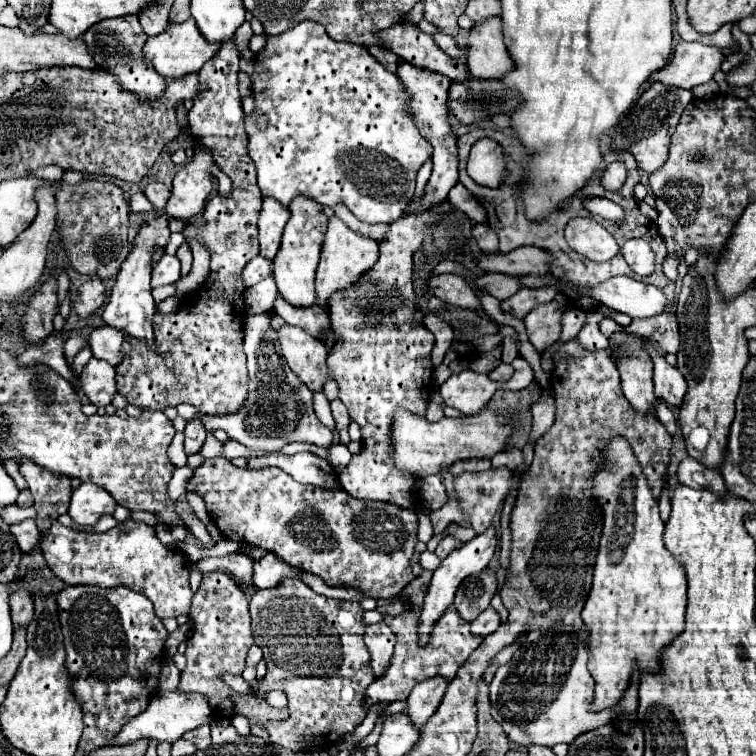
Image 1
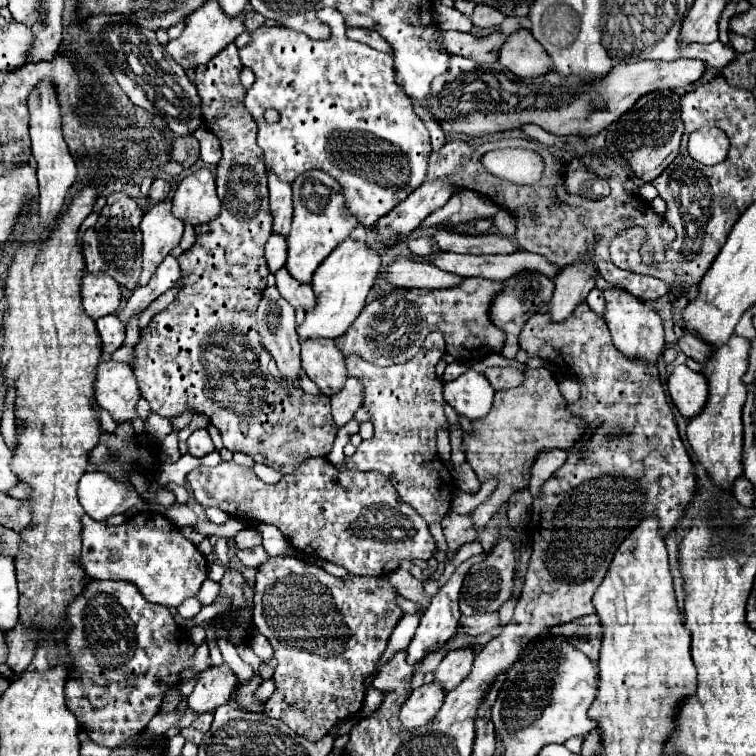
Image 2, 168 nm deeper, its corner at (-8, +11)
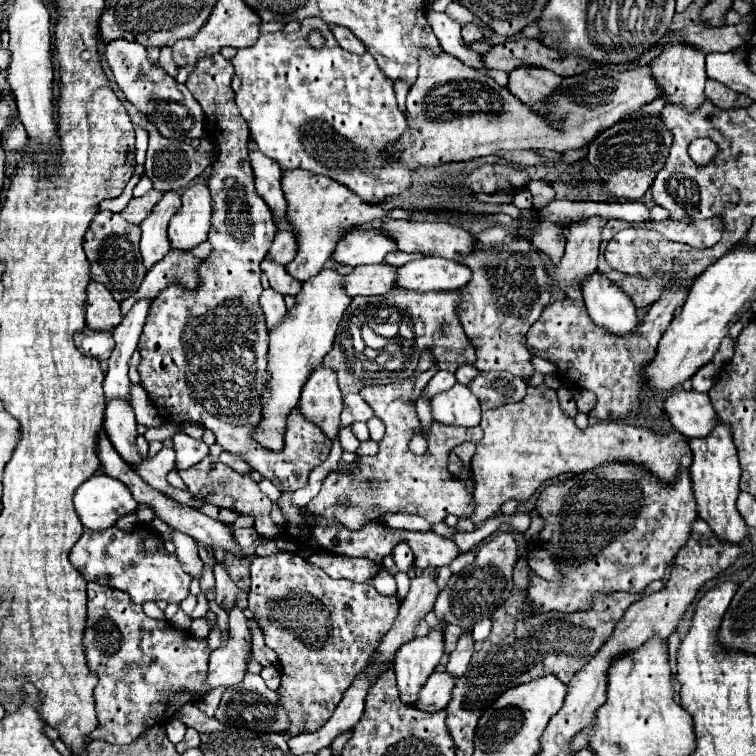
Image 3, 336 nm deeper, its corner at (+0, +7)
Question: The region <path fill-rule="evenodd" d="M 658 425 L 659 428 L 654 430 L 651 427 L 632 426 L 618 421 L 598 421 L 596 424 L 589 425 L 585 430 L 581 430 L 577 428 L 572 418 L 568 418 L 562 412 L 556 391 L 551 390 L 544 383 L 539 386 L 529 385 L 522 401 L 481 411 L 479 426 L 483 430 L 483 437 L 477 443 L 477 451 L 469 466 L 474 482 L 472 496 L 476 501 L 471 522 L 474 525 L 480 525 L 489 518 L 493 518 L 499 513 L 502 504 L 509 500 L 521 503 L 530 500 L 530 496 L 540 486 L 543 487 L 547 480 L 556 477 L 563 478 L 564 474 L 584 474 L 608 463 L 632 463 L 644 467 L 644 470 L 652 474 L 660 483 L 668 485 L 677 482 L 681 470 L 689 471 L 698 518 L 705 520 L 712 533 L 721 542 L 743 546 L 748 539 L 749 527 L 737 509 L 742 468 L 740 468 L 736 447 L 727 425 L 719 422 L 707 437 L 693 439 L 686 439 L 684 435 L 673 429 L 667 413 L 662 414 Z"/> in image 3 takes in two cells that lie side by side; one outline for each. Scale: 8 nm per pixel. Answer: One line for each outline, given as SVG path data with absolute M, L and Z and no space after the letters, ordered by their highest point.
M544 383L539 386L529 385L522 401L481 411L479 426L483 430L483 437L477 443L477 451L469 466L474 482L472 496L476 501L471 522L474 525L480 525L489 518L493 518L499 513L502 504L509 500L521 503L530 500L530 496L540 486L543 487L547 480L556 477L563 478L564 474L584 474L584 472L613 462L637 464L644 467L644 470L652 474L660 483L674 484L681 470L689 471L693 462L692 450L689 439L673 429L667 413L662 414L658 425L659 428L654 430L651 427L632 426L618 421L598 421L596 424L589 425L585 430L581 430L577 428L572 418L568 418L562 412L556 391L551 390Z
M719 422L707 437L689 439L689 445L693 455L689 475L698 518L705 520L712 533L721 542L743 546L748 539L749 527L737 509L737 497L741 491L739 481L742 468L740 468L729 428Z

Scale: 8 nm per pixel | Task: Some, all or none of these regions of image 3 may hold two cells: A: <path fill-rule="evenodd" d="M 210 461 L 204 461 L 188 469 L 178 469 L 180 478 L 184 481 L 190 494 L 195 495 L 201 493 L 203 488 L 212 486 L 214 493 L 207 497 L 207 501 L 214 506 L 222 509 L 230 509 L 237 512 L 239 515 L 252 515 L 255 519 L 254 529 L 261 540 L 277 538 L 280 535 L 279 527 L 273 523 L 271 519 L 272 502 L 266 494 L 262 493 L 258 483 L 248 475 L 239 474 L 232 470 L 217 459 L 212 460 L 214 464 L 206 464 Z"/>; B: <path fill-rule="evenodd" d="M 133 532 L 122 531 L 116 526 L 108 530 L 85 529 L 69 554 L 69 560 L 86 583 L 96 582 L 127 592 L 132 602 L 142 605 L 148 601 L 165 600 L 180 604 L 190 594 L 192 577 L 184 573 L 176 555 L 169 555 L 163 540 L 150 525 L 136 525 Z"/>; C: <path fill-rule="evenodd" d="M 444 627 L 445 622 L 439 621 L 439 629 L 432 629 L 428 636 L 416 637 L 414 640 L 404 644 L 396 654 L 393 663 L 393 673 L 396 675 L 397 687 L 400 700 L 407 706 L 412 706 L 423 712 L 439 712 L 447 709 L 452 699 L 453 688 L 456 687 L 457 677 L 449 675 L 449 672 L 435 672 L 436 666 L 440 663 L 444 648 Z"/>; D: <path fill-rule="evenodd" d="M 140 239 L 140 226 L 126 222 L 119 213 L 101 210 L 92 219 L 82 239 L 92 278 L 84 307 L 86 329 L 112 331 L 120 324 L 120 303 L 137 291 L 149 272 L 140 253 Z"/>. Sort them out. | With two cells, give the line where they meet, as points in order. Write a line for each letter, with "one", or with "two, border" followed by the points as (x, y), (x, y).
A: one
B: one
C: two, border (434, 670), (419, 689), (415, 706)
D: two, border (92, 281), (102, 283), (119, 303)

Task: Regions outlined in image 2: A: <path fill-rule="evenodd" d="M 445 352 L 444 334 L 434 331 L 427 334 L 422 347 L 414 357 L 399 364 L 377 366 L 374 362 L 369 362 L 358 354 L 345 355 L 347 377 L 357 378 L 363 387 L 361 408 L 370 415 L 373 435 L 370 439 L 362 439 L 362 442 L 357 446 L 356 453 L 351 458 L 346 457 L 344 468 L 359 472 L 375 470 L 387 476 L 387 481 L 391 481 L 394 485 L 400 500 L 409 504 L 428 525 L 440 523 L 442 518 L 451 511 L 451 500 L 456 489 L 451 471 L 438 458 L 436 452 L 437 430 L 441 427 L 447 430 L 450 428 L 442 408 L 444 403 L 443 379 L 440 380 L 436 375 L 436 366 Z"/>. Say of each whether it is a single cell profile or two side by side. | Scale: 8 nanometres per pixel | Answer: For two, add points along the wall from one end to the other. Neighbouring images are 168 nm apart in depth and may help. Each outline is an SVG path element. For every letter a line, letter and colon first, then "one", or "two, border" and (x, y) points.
A: one

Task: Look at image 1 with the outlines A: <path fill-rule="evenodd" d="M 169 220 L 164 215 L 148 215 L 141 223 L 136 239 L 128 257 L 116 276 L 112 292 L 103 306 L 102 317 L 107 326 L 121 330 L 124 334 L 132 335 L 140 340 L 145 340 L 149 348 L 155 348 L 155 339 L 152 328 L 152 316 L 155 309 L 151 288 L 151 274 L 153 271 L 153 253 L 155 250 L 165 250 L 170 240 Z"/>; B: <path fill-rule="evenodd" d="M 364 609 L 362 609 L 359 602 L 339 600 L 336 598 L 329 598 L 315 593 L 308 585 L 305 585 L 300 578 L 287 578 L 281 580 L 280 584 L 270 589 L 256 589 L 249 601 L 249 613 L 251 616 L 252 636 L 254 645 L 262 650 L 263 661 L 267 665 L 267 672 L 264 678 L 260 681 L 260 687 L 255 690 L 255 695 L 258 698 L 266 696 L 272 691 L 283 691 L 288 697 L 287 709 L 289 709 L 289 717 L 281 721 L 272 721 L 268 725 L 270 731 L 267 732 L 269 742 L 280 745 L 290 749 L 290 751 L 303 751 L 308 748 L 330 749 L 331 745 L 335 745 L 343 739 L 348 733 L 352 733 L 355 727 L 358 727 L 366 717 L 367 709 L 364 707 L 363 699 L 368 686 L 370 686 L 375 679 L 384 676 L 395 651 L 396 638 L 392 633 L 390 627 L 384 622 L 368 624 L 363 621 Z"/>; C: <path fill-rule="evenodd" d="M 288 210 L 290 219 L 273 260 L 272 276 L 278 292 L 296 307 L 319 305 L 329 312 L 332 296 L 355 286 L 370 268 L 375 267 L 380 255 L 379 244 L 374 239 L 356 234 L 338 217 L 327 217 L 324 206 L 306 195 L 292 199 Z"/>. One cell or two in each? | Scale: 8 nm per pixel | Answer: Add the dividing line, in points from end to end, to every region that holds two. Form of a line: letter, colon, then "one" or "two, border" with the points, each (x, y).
A: one
B: two, border (367, 625), (364, 628), (363, 642), (367, 648), (369, 666), (375, 678)
C: two, border (329, 218), (314, 276), (316, 304)

